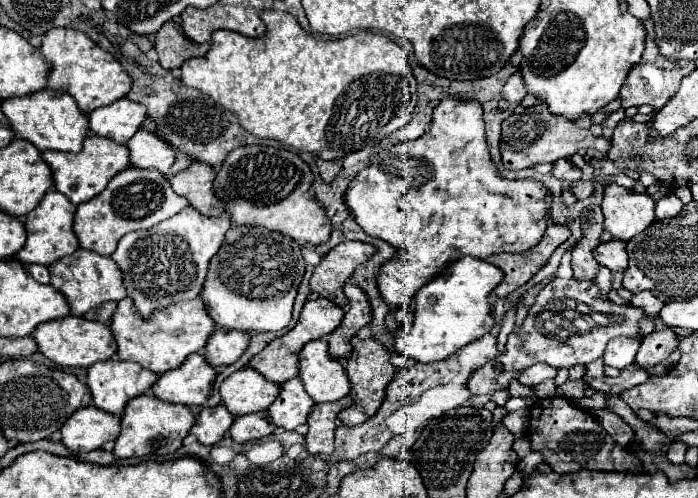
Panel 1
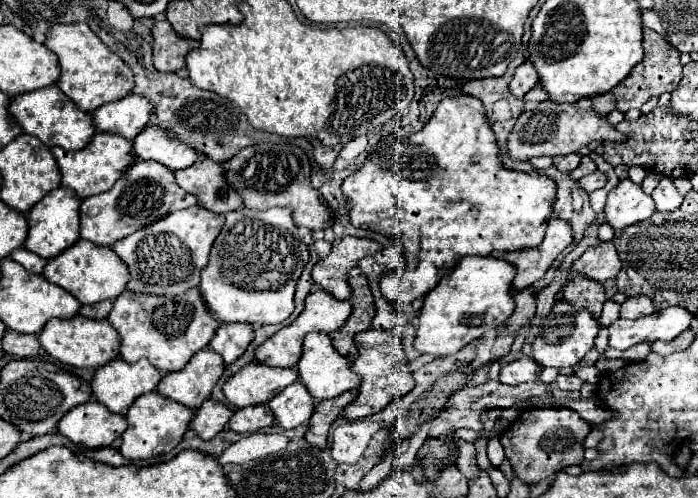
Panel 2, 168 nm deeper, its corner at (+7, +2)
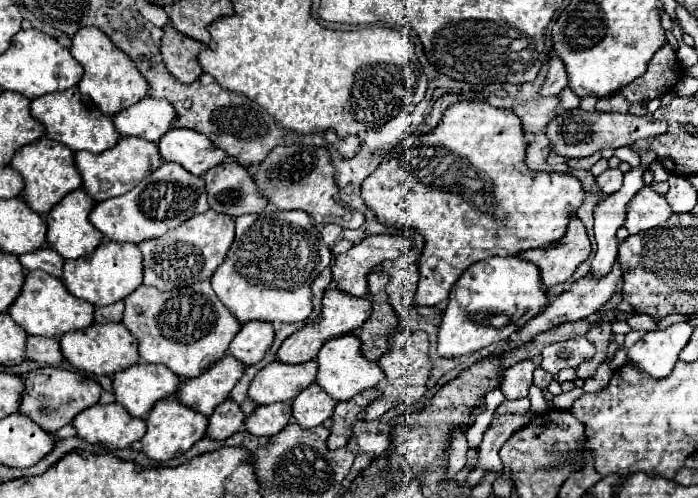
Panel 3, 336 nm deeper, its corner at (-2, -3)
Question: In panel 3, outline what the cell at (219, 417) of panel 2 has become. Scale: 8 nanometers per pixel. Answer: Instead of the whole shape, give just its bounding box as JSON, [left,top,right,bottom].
[206,400,244,440]

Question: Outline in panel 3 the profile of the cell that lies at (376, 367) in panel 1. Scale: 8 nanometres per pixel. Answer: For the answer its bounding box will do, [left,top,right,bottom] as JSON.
[364,330,430,420]

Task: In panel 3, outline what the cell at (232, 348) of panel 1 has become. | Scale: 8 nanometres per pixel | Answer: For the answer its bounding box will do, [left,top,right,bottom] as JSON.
[230,322,274,366]

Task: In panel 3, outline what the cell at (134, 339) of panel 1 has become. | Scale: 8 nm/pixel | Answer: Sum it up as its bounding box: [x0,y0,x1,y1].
[122,280,240,378]

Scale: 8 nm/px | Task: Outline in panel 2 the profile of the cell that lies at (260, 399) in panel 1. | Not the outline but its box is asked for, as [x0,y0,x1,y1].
[223,363,297,407]

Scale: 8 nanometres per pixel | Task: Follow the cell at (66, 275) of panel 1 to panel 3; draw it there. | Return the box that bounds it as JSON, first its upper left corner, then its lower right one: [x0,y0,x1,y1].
[62,242,142,306]

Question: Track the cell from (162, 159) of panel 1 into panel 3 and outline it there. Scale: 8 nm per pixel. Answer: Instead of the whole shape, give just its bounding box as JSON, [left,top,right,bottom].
[156,128,226,176]

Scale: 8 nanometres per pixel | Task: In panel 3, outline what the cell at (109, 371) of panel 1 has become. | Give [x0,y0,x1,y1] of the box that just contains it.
[112,364,180,418]

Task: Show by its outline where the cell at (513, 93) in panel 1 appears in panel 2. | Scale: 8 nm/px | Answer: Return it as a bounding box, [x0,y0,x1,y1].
[509,61,539,99]

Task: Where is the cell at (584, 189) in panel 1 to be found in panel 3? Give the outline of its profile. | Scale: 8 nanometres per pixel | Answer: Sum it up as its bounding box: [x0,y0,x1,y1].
[596,168,622,196]

